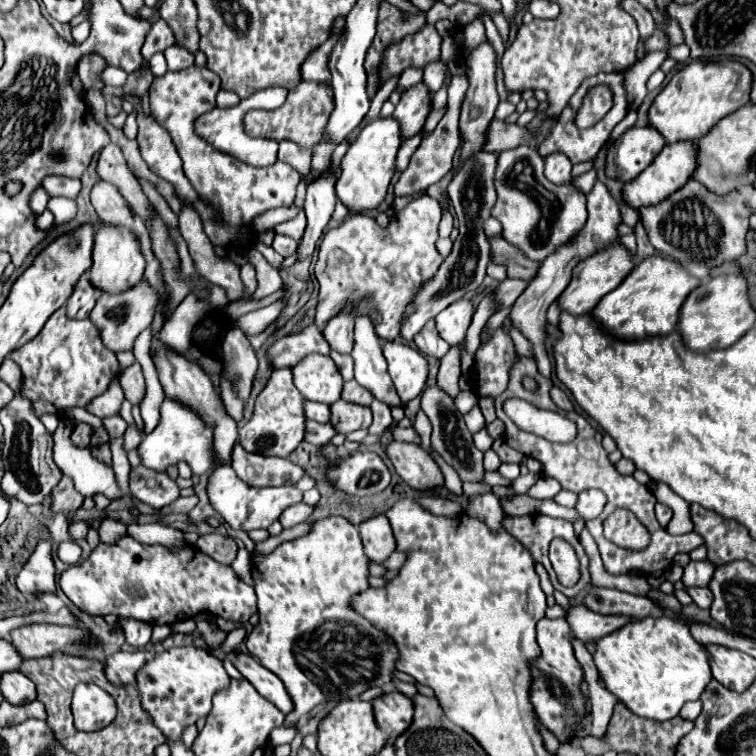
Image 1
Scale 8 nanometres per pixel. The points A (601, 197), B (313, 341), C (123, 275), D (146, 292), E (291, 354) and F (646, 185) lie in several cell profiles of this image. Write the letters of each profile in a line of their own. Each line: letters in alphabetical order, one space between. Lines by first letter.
A
B E
C
D
F

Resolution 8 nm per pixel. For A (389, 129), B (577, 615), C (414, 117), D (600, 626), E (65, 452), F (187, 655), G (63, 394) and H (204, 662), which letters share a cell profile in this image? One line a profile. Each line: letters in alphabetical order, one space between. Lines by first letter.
A
B D
C
E
F H
G

